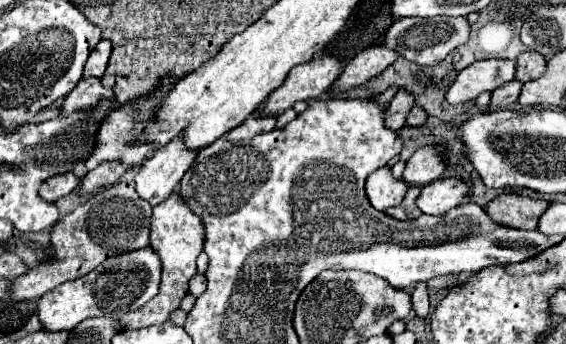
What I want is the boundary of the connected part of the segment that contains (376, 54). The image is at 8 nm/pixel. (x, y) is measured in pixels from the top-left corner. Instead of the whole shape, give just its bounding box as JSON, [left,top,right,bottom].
[332,44,398,90]

